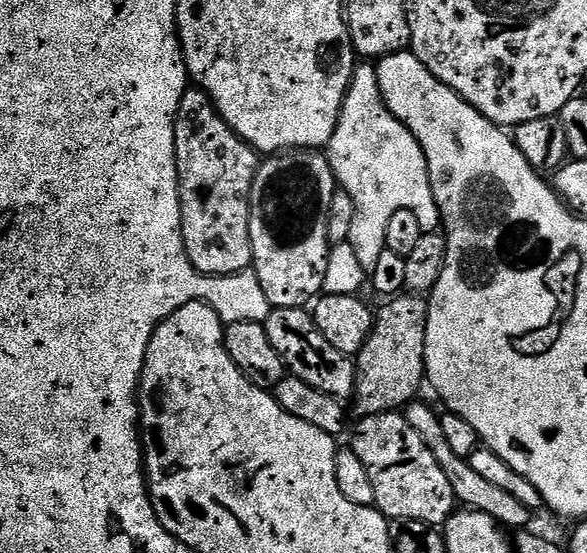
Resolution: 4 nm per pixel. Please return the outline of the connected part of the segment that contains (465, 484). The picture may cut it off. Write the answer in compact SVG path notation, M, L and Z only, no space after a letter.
M414 400L404 407L405 419L407 424L411 424L411 428L415 428L415 432L419 432L423 444L427 444L427 448L431 448L431 456L435 456L435 460L441 465L447 476L447 481L451 484L454 499L464 509L483 512L495 519L500 526L506 527L510 531L517 532L528 527L525 525L531 518L530 510L523 504L519 504L519 500L515 500L515 496L503 492L503 488L498 488L497 485L491 484L488 480L483 480L483 476L479 476L479 472L475 472L475 468L471 468L468 460L455 456L455 452L451 452L451 444L448 442L446 434L443 433L441 414L438 411L433 411L427 403L421 401Z

